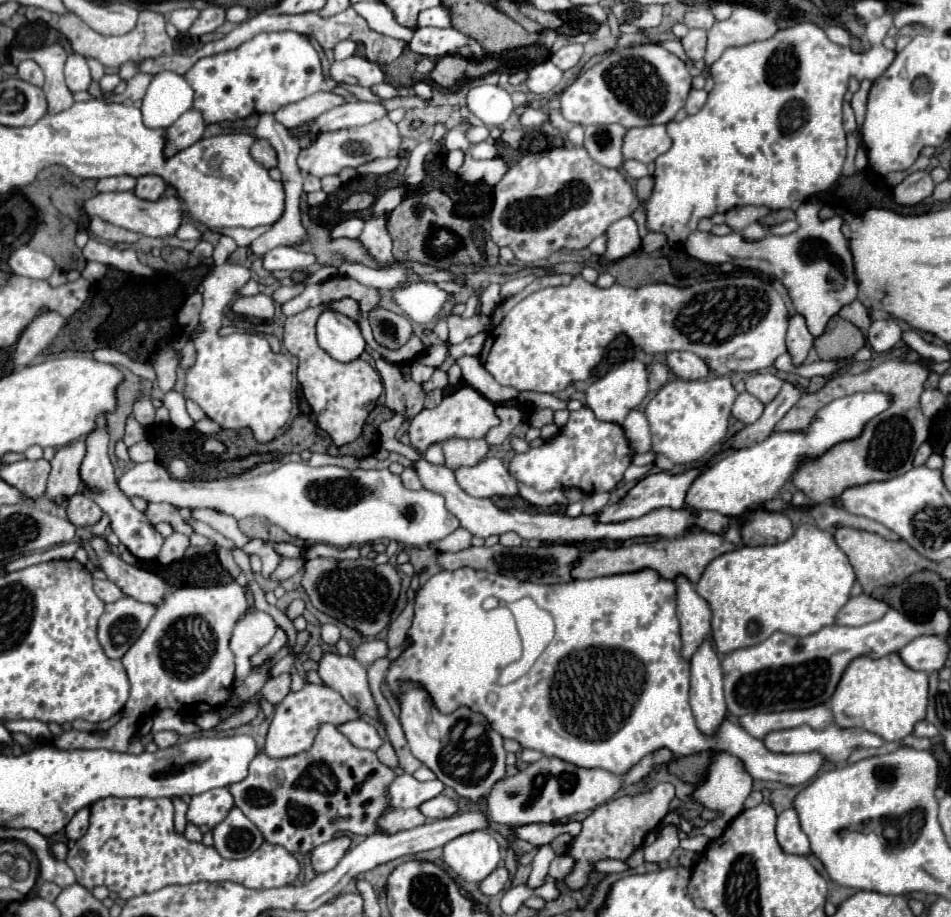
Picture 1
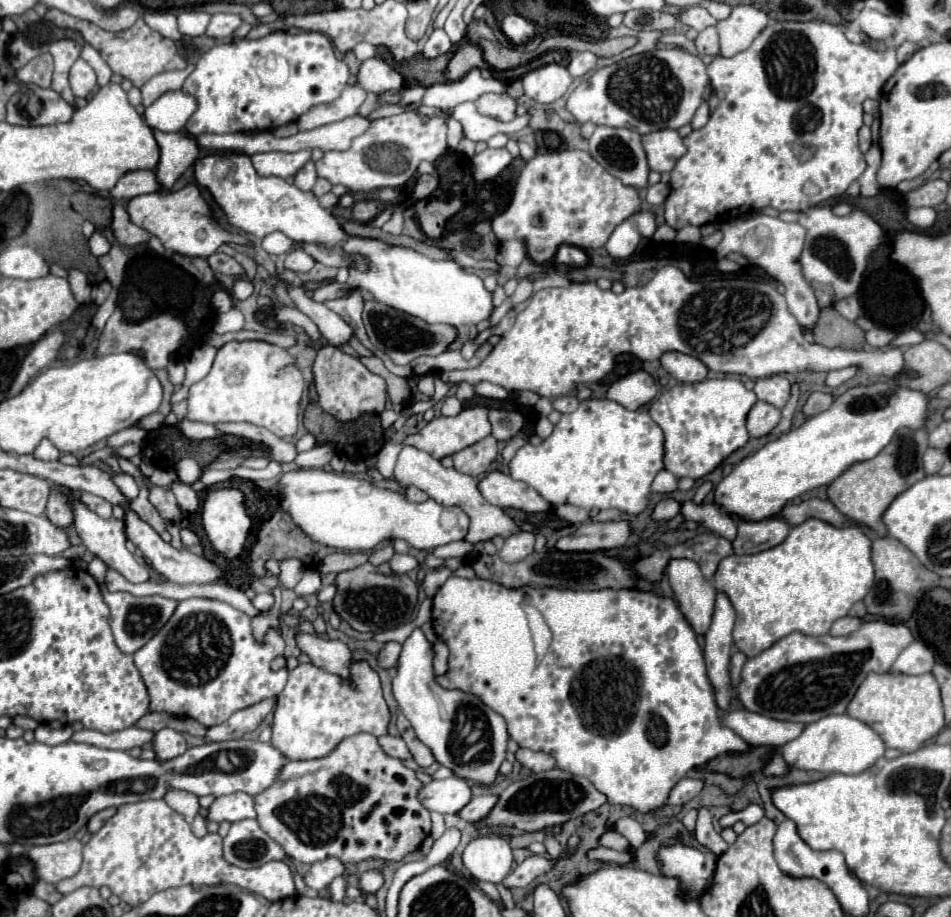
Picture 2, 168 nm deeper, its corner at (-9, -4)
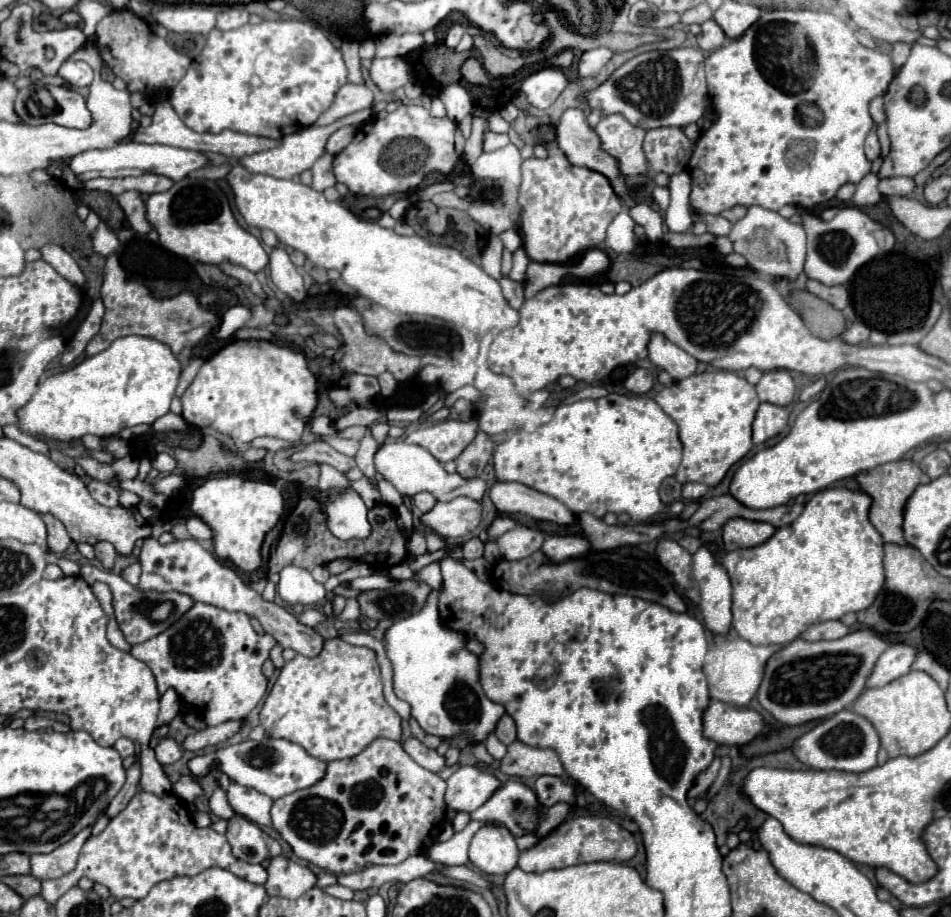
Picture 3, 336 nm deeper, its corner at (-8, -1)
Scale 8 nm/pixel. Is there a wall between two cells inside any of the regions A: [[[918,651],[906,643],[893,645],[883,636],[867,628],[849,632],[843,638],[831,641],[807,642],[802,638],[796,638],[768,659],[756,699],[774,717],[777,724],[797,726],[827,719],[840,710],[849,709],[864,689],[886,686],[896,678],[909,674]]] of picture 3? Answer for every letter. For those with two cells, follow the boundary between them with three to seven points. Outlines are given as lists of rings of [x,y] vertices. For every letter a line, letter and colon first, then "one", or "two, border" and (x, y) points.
A: two, border (891, 643), (875, 660), (864, 679), (864, 688)

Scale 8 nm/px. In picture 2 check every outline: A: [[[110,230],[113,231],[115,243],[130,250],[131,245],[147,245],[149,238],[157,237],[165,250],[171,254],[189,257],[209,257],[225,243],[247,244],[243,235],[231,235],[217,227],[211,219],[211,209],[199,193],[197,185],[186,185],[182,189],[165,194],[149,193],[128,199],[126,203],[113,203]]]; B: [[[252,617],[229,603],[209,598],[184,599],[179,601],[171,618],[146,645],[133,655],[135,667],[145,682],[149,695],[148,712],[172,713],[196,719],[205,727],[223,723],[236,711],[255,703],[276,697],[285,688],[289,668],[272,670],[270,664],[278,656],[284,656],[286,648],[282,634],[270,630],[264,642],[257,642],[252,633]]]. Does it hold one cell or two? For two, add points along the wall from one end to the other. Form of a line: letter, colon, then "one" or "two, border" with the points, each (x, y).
A: two, border (125, 203), (124, 209), (128, 217), (151, 236)
B: one

